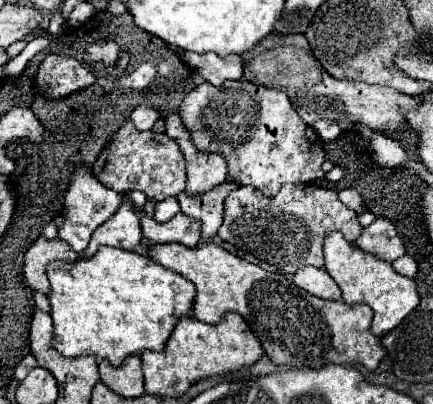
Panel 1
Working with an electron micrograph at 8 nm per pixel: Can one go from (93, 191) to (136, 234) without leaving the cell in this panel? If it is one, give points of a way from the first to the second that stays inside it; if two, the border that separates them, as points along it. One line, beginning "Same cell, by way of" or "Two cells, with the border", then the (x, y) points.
Two cells, with the border (81, 256), (88, 247), (96, 228), (104, 224), (106, 220), (109, 220), (119, 210), (119, 207), (122, 205), (123, 195)

